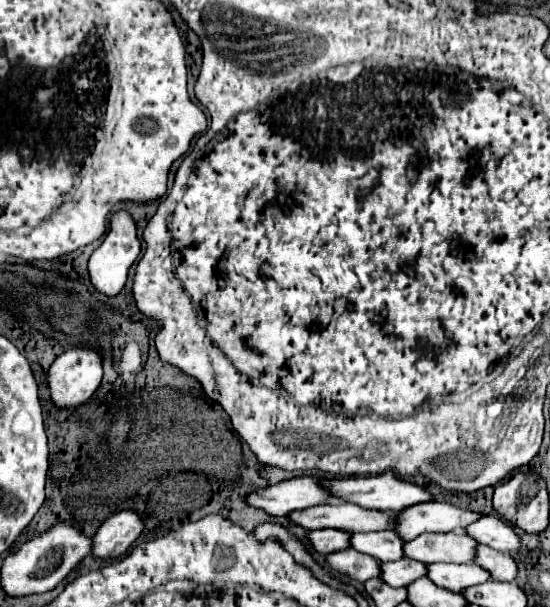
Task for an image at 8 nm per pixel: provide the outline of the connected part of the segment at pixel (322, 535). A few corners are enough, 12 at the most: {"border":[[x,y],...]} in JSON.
{"border":[[324,528],[308,530],[316,552],[346,550],[350,534]]}

